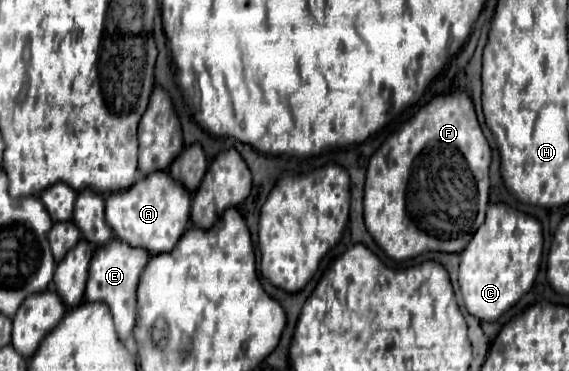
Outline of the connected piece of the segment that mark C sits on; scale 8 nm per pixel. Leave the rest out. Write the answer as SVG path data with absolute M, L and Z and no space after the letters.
M504 202L490 204L486 212L486 222L474 232L474 238L468 242L466 250L460 254L458 282L460 282L460 292L464 298L466 310L476 318L480 318L482 322L492 322L500 314L504 314L508 308L512 308L532 288L536 280L540 258L542 258L542 246L544 246L542 226L538 218L530 214L522 214Z

